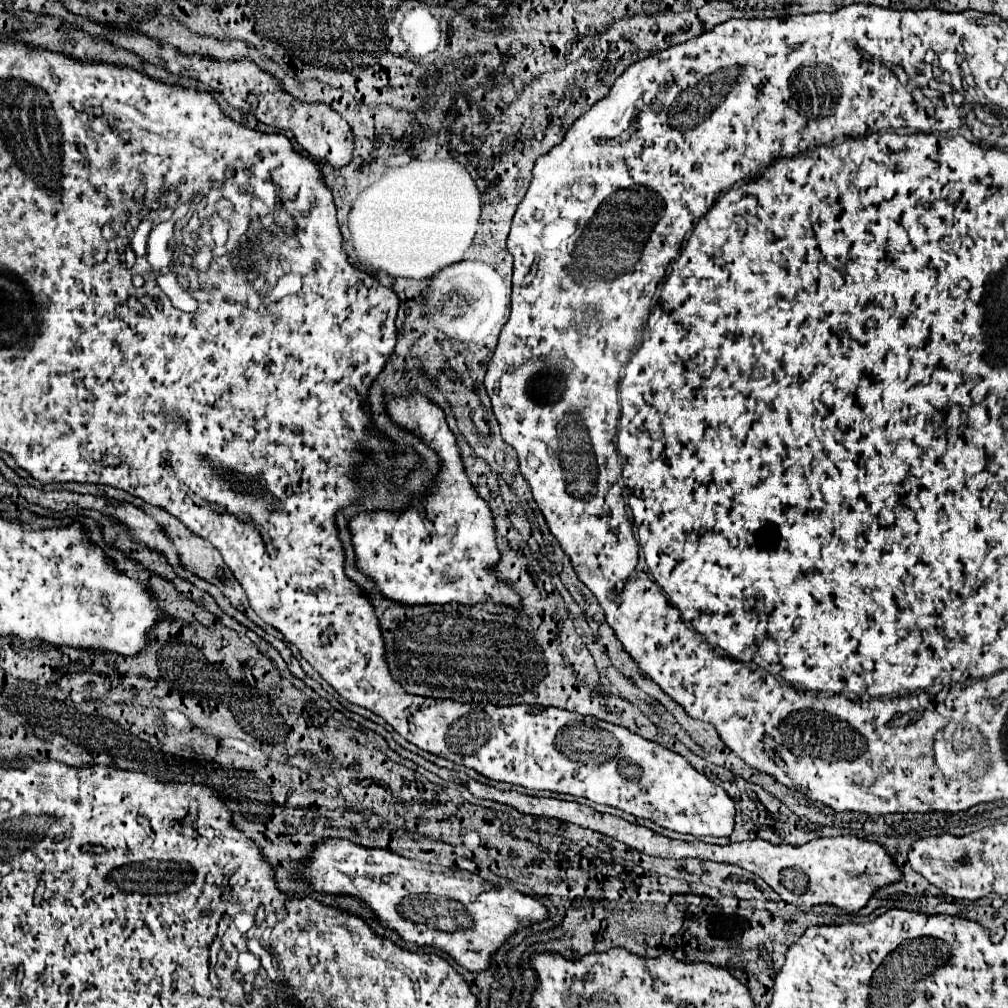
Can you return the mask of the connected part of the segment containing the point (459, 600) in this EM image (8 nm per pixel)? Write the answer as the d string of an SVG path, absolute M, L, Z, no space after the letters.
M412 391L410 395L388 395L384 397L386 413L390 419L404 431L414 433L428 449L432 449L440 457L440 473L434 477L434 487L416 507L408 507L402 513L376 511L376 513L358 513L348 521L348 529L352 535L352 547L356 555L356 569L376 583L380 595L388 601L400 605L478 605L478 603L494 603L506 605L520 611L520 595L512 589L510 583L502 581L492 573L492 567L500 561L500 551L496 547L496 531L494 531L494 515L488 503L478 495L474 485L470 483L462 459L460 449L456 445L456 437L450 431L444 411L424 393Z

